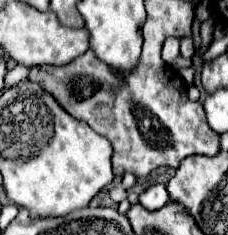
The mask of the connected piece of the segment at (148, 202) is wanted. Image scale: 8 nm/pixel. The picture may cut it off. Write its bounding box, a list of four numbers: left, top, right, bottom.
[139,184,169,210]

